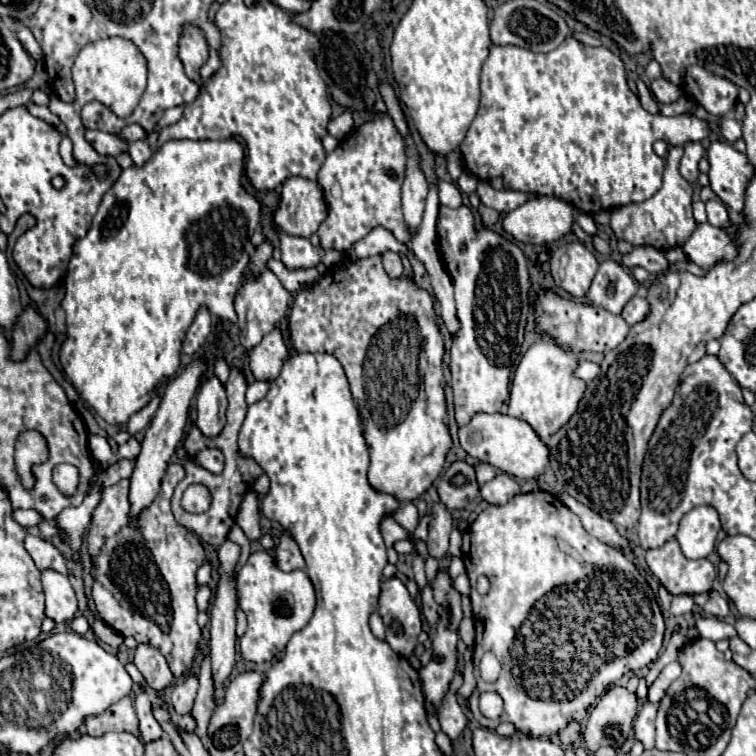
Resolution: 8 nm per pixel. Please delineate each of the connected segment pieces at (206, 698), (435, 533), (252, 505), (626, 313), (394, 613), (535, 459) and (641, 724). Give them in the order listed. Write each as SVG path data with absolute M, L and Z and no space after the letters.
M207 652L199 666L199 692L193 706L193 716L197 720L197 734L203 738L207 722L215 710L215 682L211 672L211 654Z
M435 504L433 506L431 518L433 520L429 524L427 548L429 548L429 556L435 558L437 562L441 562L447 556L449 534L453 530L453 518L451 518L451 512L443 504Z
M249 490L241 502L239 514L237 514L237 524L243 528L245 536L249 540L259 540L261 538L261 528L259 528L259 500L255 490Z
M633 296L633 300L629 300L629 304L623 308L621 316L625 318L625 322L629 326L639 324L641 320L645 320L649 316L649 302L641 296Z
M397 576L389 578L381 586L379 616L385 624L387 644L401 656L409 656L415 648L417 634L421 632L421 614L407 586Z
M477 414L467 426L459 428L459 442L461 448L477 462L487 462L515 478L539 478L549 468L549 448L537 432L533 432L533 428L519 418L503 414Z
M643 704L635 718L635 736L645 744L645 748L655 746L655 716L657 716L657 704Z

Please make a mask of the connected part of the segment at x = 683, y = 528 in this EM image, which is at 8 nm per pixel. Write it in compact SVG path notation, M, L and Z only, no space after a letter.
M699 506L681 518L677 542L687 558L707 558L715 550L719 530L717 510L711 506Z

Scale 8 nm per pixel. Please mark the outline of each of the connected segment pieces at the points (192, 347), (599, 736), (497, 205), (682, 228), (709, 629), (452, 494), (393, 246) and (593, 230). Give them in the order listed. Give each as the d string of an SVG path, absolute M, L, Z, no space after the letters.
M201 308L197 312L193 324L187 330L187 336L183 340L183 352L189 354L189 356L193 356L205 344L207 336L211 334L211 330L213 330L213 318L211 318L211 314L209 314L207 308Z
M621 686L611 688L599 704L589 714L583 730L583 740L587 750L595 752L603 746L613 746L619 750L623 740L631 734L633 718L637 714L637 696Z
M479 182L477 194L481 202L489 208L495 208L497 212L511 212L513 208L519 208L525 200L533 198L535 194L525 194L525 192L513 192L513 190L495 190L489 186L489 182Z
M671 146L667 152L667 166L663 174L663 186L659 192L639 204L627 204L621 208L615 208L611 212L611 228L619 240L627 240L635 246L653 246L661 252L667 252L669 248L685 244L689 240L689 232L697 228L697 222L693 218L693 188L691 184L679 174L679 162L681 162L681 146Z
M701 618L695 624L695 628L699 630L701 638L713 640L713 642L717 642L717 640L729 640L729 638L733 638L737 634L731 624L727 624L723 620L717 620L717 618Z
M461 460L453 462L445 470L445 474L439 478L437 492L439 492L441 502L449 510L459 510L459 508L467 506L479 494L473 466L469 466L467 462L461 462Z
M373 228L373 232L369 232L357 244L353 244L346 254L351 259L362 259L381 255L385 250L393 250L397 254L399 252L404 255L409 254L407 244L401 244L387 228Z
M579 213L577 223L586 233L590 235L597 234L597 225L591 215Z

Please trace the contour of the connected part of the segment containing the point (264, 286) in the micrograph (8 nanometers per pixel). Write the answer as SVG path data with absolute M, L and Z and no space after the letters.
M265 270L257 280L243 280L243 286L239 288L237 296L235 296L235 312L237 312L237 326L241 330L239 334L239 342L245 350L251 350L255 348L265 334L269 334L283 318L285 318L285 312L289 310L289 302L293 300L291 292L287 292L283 288L283 284L279 282L279 278L271 272L271 270Z

